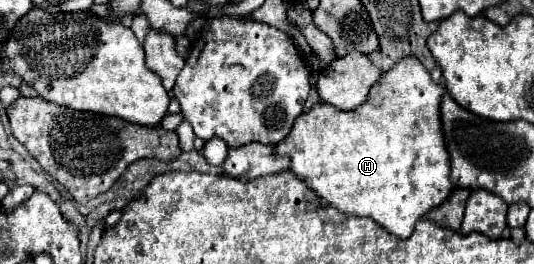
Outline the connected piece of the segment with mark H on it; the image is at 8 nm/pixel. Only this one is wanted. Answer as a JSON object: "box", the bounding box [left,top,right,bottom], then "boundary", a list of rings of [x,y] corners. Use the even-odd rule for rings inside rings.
{"box":[276,55,458,239],"boundary":[[[410,55],[410,57],[406,57],[406,59],[400,59],[390,71],[386,71],[384,75],[380,75],[378,83],[370,89],[368,99],[366,99],[362,105],[358,105],[356,109],[352,109],[352,111],[338,111],[338,109],[330,107],[330,105],[318,103],[316,107],[312,107],[308,113],[302,113],[302,115],[296,119],[290,135],[288,135],[282,143],[276,145],[276,151],[278,151],[278,155],[284,155],[284,157],[290,157],[290,159],[292,159],[290,169],[292,169],[298,177],[302,177],[302,179],[308,183],[310,189],[314,189],[314,191],[318,193],[318,197],[322,199],[322,203],[324,203],[326,207],[334,207],[334,209],[338,209],[338,211],[342,211],[342,213],[346,211],[348,215],[370,217],[370,219],[374,219],[380,227],[384,227],[388,233],[394,233],[394,237],[398,237],[398,239],[408,239],[408,237],[412,235],[412,231],[414,231],[416,221],[422,219],[428,211],[432,211],[438,203],[444,203],[444,201],[448,199],[450,191],[458,189],[456,183],[452,183],[452,179],[450,179],[450,153],[446,151],[446,143],[444,143],[444,135],[442,135],[440,101],[442,101],[444,93],[446,93],[446,87],[444,87],[442,83],[434,83],[434,81],[430,79],[430,73],[424,69],[424,65],[422,65],[416,57]]]}

